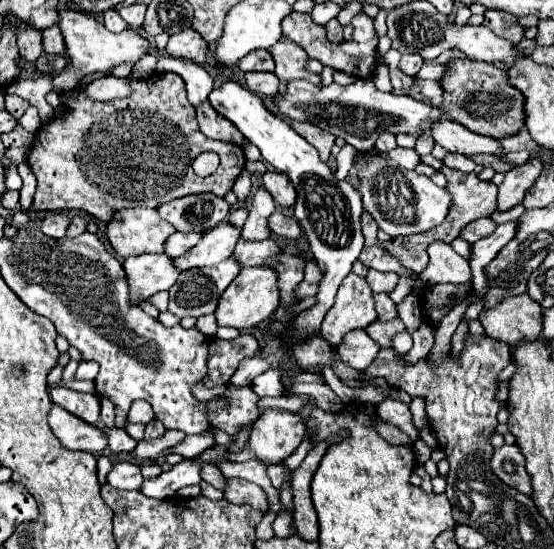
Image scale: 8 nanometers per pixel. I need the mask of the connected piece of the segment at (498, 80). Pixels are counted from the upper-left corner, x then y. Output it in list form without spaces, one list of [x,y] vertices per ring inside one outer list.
[[[454,60],[448,64],[448,70],[442,78],[442,88],[442,106],[446,106],[446,114],[450,114],[450,120],[460,122],[472,132],[492,138],[506,138],[518,134],[526,126],[526,98],[510,84],[510,76],[506,74],[506,70],[474,60]]]

